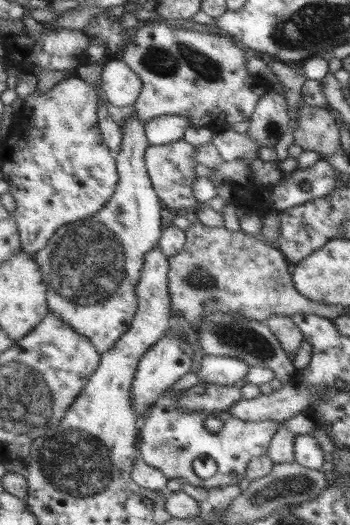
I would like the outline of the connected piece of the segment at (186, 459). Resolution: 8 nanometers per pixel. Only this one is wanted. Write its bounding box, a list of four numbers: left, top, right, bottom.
[140,391,280,488]

